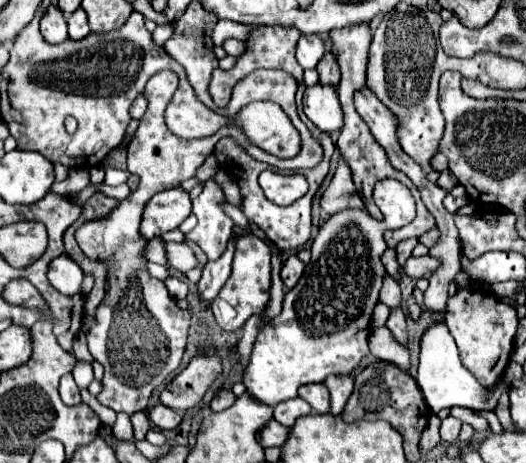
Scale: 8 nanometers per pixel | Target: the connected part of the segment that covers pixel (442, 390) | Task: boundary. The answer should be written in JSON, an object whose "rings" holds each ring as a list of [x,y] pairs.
{"rings":[[[437,323],[429,327],[429,331],[421,339],[421,357],[419,357],[419,373],[417,373],[417,383],[423,391],[423,397],[431,411],[439,413],[445,407],[469,407],[475,411],[495,411],[499,397],[507,391],[509,385],[505,379],[497,387],[481,387],[477,379],[461,365],[457,345],[447,329],[445,323]]]}

